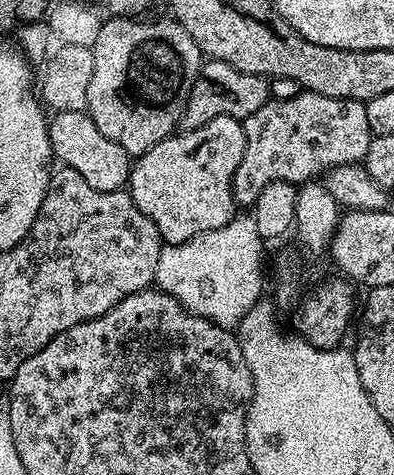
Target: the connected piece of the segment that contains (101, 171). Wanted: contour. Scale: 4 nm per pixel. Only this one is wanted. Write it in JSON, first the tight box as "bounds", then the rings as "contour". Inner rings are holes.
{"bounds":[49,111,133,191],"contour":[[[57,111],[49,119],[49,139],[51,154],[62,166],[73,169],[85,177],[88,185],[102,191],[122,191],[128,186],[133,166],[132,156],[117,145],[117,141],[109,141],[97,125],[93,125],[93,117],[86,111]]]}

